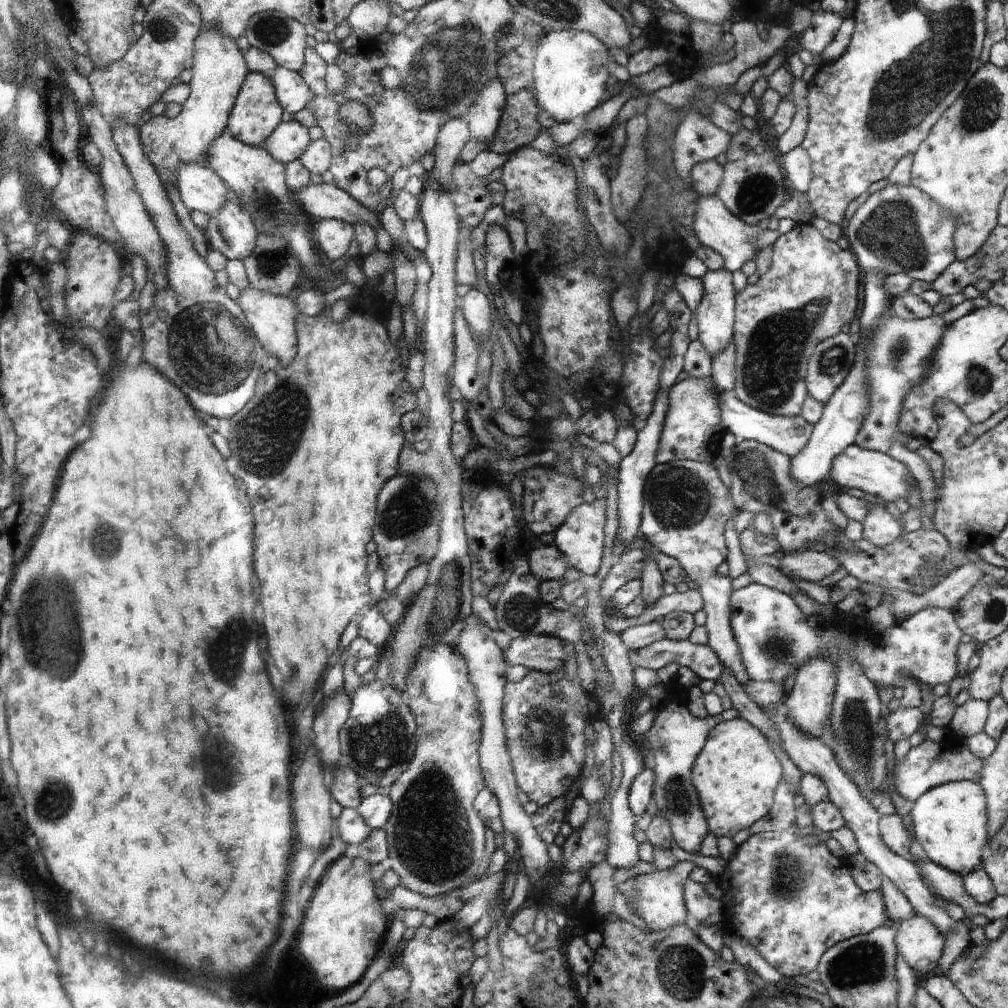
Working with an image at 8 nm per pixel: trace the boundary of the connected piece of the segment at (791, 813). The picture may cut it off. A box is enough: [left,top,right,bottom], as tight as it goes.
[749,780,798,834]

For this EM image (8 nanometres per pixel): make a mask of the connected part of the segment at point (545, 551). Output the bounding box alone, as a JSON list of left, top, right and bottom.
[530,546,569,581]

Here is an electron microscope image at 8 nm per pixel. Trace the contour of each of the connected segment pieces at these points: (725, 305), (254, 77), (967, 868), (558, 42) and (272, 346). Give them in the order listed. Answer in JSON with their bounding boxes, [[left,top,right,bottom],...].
[[696,270,736,358],[229,71,282,147],[912,781,988,877],[531,30,610,123],[238,287,299,366]]

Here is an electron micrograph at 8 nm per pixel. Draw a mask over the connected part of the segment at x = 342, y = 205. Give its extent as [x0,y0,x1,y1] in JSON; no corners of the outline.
[296,182,383,233]

